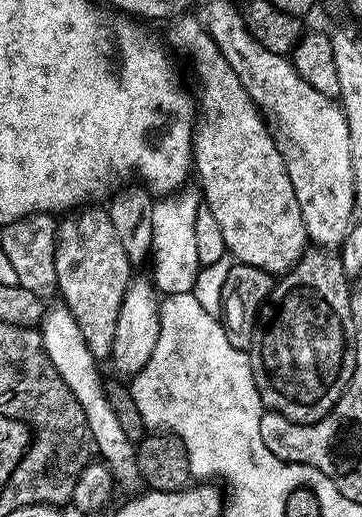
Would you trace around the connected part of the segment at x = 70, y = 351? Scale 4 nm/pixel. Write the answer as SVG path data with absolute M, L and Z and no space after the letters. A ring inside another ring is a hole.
M62 304L56 306L48 305L43 312L41 323L41 333L43 335L43 347L61 380L73 392L77 404L81 404L81 412L85 412L85 420L89 424L91 441L98 457L111 470L111 476L119 486L135 492L140 489L141 479L139 477L139 465L135 459L137 453L136 443L129 440L121 429L121 421L116 412L110 406L105 391L105 383L99 379L97 359L89 352L85 344L85 338L81 336L81 328L77 328L77 320L69 312L69 308Z

